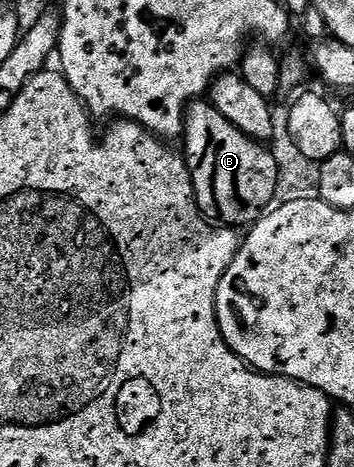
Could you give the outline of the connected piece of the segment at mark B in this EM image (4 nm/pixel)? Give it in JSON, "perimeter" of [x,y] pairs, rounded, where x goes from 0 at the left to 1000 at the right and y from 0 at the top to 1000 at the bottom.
{"perimeter":[[[556,214],[534,223],[531,238],[520,244],[517,304],[514,330],[542,379],[554,441],[590,475],[636,488],[701,488],[771,439],[791,364],[766,319],[661,274],[661,266],[650,266],[650,257],[638,257],[638,248],[627,248],[627,240],[616,240],[616,231],[605,231],[596,216]]]}

